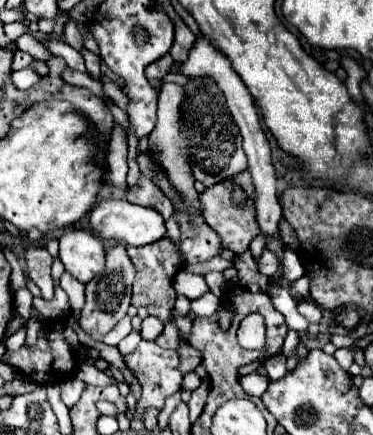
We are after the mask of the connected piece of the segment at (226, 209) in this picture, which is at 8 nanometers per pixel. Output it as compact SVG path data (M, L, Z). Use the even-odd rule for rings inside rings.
M241 172L237 174L233 180L223 180L211 188L207 188L201 194L201 204L203 204L203 214L205 214L205 222L221 236L223 240L223 248L235 252L237 256L249 250L249 242L259 234L259 224L255 222L255 202L253 202L253 182L251 182L251 174L249 172ZM233 186L241 186L247 200L243 204L235 204L231 194L233 194Z

